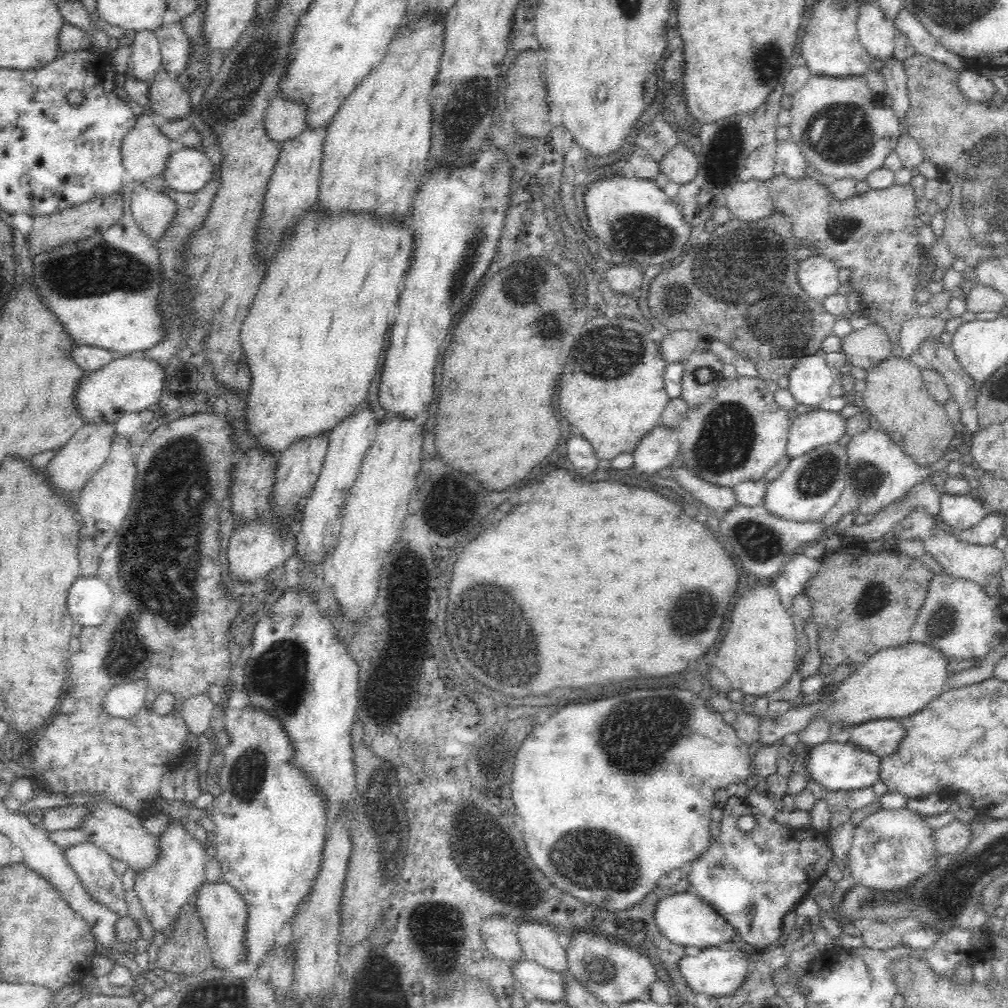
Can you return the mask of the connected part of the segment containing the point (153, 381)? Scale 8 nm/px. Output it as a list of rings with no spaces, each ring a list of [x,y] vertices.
[[[139,354],[131,358],[118,358],[82,378],[76,394],[76,403],[86,423],[112,422],[130,412],[139,413],[148,410],[150,406],[160,402],[164,382],[166,382],[166,367],[162,363],[148,360],[148,357],[144,358]]]

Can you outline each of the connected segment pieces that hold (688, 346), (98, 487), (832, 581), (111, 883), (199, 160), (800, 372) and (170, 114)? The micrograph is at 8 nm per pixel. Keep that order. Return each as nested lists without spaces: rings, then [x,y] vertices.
[[[668,330],[662,336],[659,349],[668,363],[683,363],[704,342],[696,330]]]
[[[118,435],[116,437],[106,462],[82,487],[76,502],[78,518],[82,525],[81,540],[92,539],[102,551],[112,542],[124,522],[133,499],[135,485],[135,459],[131,449],[128,449],[129,440]]]
[[[857,540],[854,544],[849,547],[843,547],[840,552],[836,552],[836,554],[832,554],[832,556],[821,557],[821,560],[822,566],[820,566],[820,570],[816,572],[816,576],[812,576],[812,578],[806,582],[803,591],[809,598],[812,607],[809,622],[814,623],[817,627],[817,640],[822,658],[822,665],[819,669],[820,674],[830,675],[834,673],[838,665],[852,665],[851,669],[852,672],[854,672],[859,665],[868,662],[868,658],[878,652],[878,650],[892,648],[910,642],[909,634],[911,626],[915,623],[920,607],[924,602],[927,591],[927,580],[931,577],[931,574],[934,573],[924,566],[920,558],[916,558],[916,560],[908,558],[897,550],[894,545],[889,545],[888,548],[886,548],[884,552],[880,552],[880,554],[870,554],[863,549],[862,542]]]
[[[87,840],[66,849],[66,857],[95,901],[116,911],[119,917],[126,915],[124,886],[120,873],[111,867],[113,858],[110,853]]]
[[[179,146],[170,156],[167,170],[163,175],[168,192],[201,192],[212,185],[214,162],[204,150]]]
[[[823,354],[806,355],[798,359],[788,374],[789,391],[800,404],[816,406],[829,396],[836,375],[828,368]]]
[[[161,67],[150,82],[150,107],[169,119],[186,119],[192,112],[190,92],[166,67]]]

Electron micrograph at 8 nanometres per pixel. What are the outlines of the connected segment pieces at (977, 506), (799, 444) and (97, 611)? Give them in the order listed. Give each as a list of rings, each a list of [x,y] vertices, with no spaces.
[[[941,492],[940,516],[955,532],[978,524],[985,515],[982,502],[972,495]]]
[[[818,408],[798,415],[791,420],[787,455],[796,458],[814,447],[840,440],[846,434],[846,424],[848,419],[840,411],[831,412]]]
[[[80,574],[68,590],[67,608],[82,627],[97,627],[104,622],[112,601],[106,582],[96,576]]]

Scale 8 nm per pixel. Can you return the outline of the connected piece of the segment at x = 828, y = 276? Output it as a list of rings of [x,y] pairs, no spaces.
[[[813,254],[799,262],[798,282],[810,297],[822,301],[838,292],[838,269],[829,260]]]

